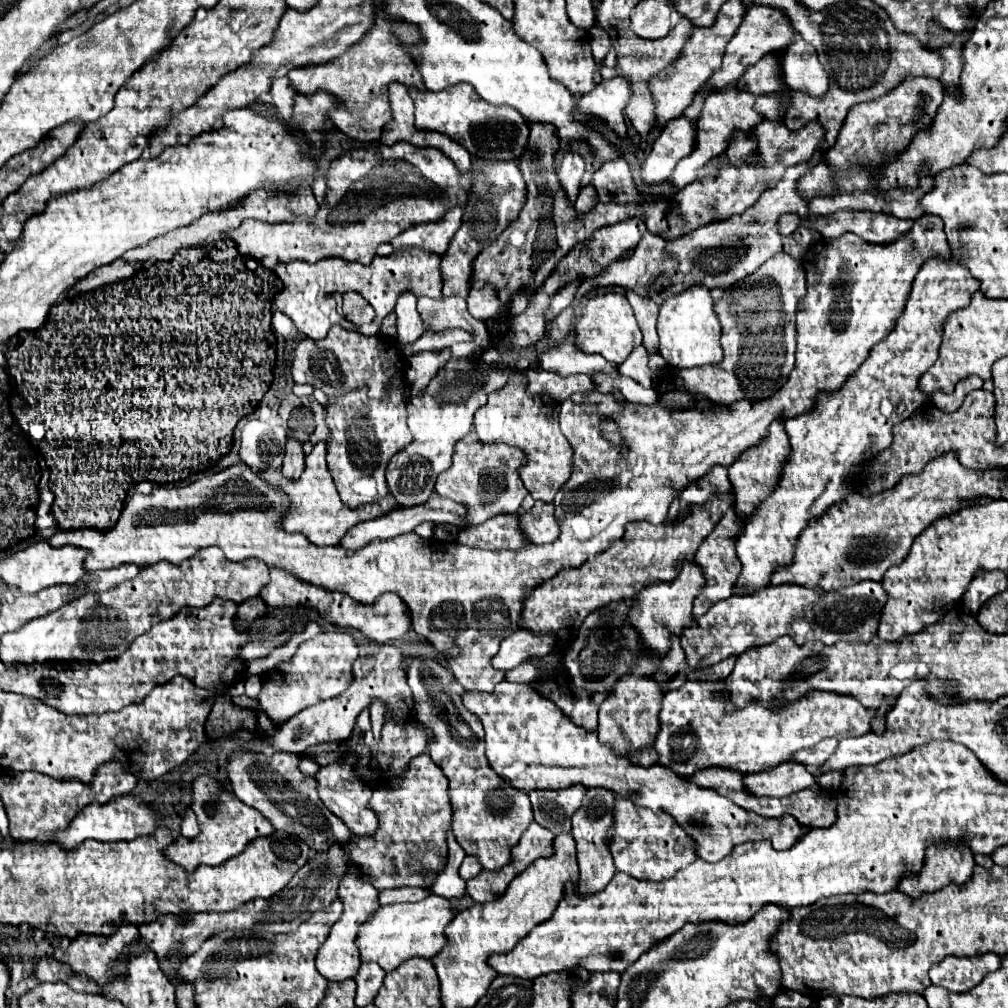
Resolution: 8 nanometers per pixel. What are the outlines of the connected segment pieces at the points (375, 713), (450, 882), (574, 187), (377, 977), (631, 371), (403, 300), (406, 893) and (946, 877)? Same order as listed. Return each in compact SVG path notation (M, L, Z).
M373 704L373 706L371 706L371 726L373 726L373 736L375 736L375 740L379 740L383 722L385 722L385 708L383 708L383 704Z
M451 832L447 836L447 842L449 842L447 868L445 868L445 872L437 874L437 880L433 882L431 892L437 896L445 896L447 900L453 900L453 898L465 896L465 880L459 876L459 866L461 866L461 860L465 858L465 850L457 844L457 840Z
M567 152L561 166L557 168L557 176L561 184L565 186L565 192L571 202L575 202L579 188L581 188L581 178L585 174L585 162L577 152Z
M361 964L361 968L355 974L355 982L357 982L357 996L355 996L355 1004L357 1006L367 1006L373 1002L377 988L381 988L385 978L385 970L377 964Z
M641 345L633 350L633 354L623 364L619 364L617 370L619 370L619 374L633 378L635 382L639 382L645 388L655 388L657 374L647 366L647 362L649 362L649 356L645 352L645 347Z
M405 292L397 298L395 312L397 312L399 342L415 342L425 332L415 306L417 306L417 298L411 292Z
M419 887L385 889L379 893L381 905L396 903L414 903L423 900L430 891Z
M931 844L925 854L925 868L917 876L905 876L897 890L917 900L923 894L937 892L947 884L965 884L975 868L973 852L961 844Z

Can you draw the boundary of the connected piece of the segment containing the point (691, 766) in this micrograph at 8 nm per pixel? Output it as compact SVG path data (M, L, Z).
M725 680L685 682L679 690L665 692L659 714L659 742L655 738L655 750L659 754L657 764L665 764L677 772L677 776L693 776L703 768L729 768L741 774L761 772L775 768L777 764L789 760L793 752L811 748L823 738L843 740L849 736L863 736L871 730L871 718L889 710L887 704L879 710L867 710L855 698L813 692L809 698L801 698L781 706L779 710L769 710L759 702L751 702L745 710L723 714L725 698L713 698L711 692L724 685Z

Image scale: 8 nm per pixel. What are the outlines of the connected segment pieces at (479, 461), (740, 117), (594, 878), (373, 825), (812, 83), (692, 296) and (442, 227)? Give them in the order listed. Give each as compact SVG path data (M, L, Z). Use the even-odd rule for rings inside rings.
M469 432L469 436L465 436L457 444L451 468L437 476L435 490L445 498L451 496L457 502L465 502L469 506L469 526L477 526L501 512L514 513L519 510L523 498L527 496L527 489L521 484L517 472L521 464L525 464L525 452L521 452L519 448L505 444L481 444L481 440L477 440L477 434Z
M727 86L727 88L729 88L729 92L713 92L713 96L709 96L709 100L705 100L705 108L701 110L701 116L697 118L697 148L693 154L683 158L681 164L673 170L673 174L667 178L669 186L679 190L679 188L687 186L689 182L693 182L693 178L701 166L705 166L709 160L713 160L715 156L725 152L733 130L741 128L747 132L755 124L761 122L761 116L757 116L757 112L753 108L753 100L757 96L753 96L749 92L739 92L737 86Z
M589 788L581 800L581 808L571 818L573 820L571 836L577 844L577 864L579 864L583 894L591 894L591 892L605 888L615 874L613 856L605 842L607 834L611 830L611 824L613 824L613 802L615 802L613 792L609 792L605 788Z
M347 756L337 764L327 764L321 766L321 770L315 776L317 780L317 790L319 790L319 800L339 818L343 820L343 824L355 834L355 836L367 836L373 834L377 830L377 816L373 810L367 808L367 802L373 794L373 790L361 782L355 776L355 756Z
M797 38L785 52L783 60L785 82L793 90L807 92L813 97L821 97L829 88L829 74L821 68L817 52L811 44Z
M705 286L687 288L685 292L679 292L677 296L671 296L669 300L665 300L665 304L661 304L657 322L657 332L661 340L659 354L667 360L669 366L695 368L721 362L723 358L723 350L719 344L721 324L717 320L713 304L715 302L711 298L711 292Z
M451 208L445 214L445 220L437 220L437 224L417 224L417 228L409 228L391 240L393 248L411 248L419 246L433 254L445 254L449 240L461 226L463 208Z

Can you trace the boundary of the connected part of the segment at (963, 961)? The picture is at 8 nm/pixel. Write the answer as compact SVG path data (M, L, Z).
M993 952L973 958L947 956L943 962L935 964L929 970L929 978L933 984L947 988L951 992L967 992L975 988L987 974L999 968L1001 968L1001 956L993 956Z

